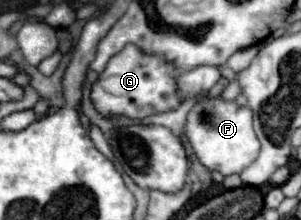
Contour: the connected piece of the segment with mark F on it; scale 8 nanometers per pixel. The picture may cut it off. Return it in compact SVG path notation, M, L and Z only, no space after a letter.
M202 95L190 109L184 135L192 145L198 161L224 177L240 175L260 153L260 141L252 127L254 113L250 107L240 107L236 101L224 101L222 97Z

